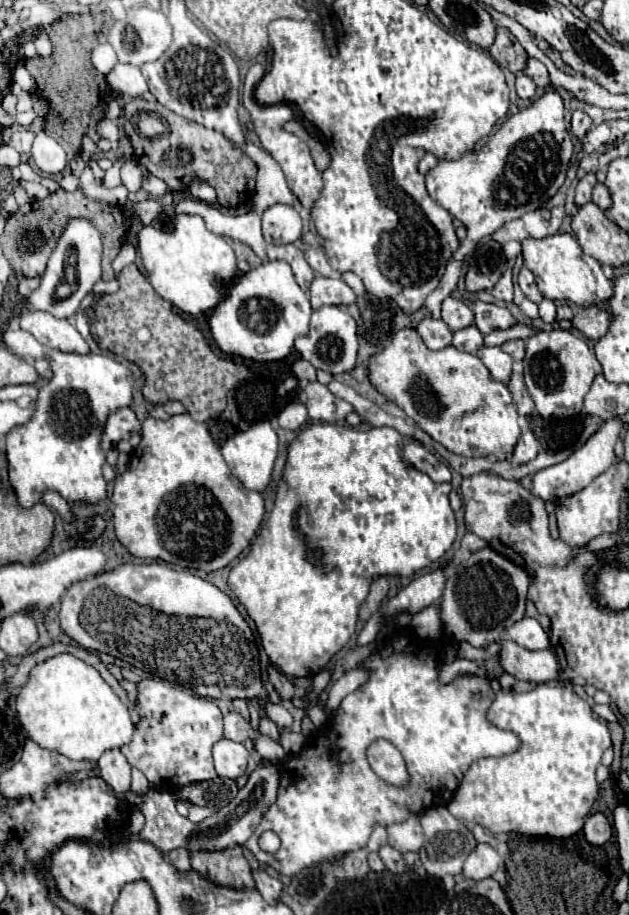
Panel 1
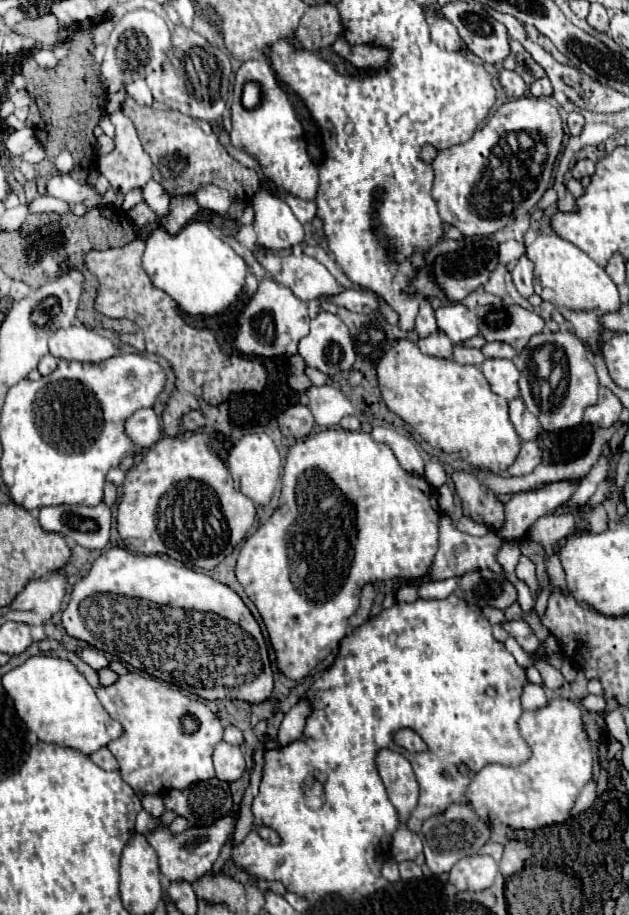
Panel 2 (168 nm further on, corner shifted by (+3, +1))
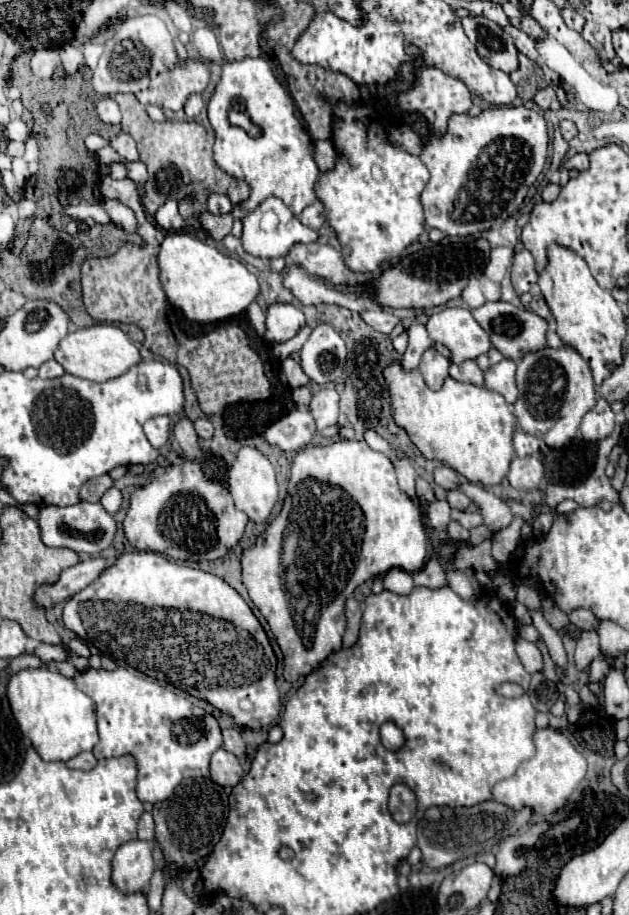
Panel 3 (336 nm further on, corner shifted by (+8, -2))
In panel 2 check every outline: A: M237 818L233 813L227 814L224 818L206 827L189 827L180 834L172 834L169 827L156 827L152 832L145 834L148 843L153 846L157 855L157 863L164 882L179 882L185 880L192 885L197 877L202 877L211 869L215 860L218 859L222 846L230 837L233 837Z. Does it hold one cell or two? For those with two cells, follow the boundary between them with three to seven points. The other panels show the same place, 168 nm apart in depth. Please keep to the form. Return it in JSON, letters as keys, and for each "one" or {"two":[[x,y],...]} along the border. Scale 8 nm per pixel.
{"A":"one"}

